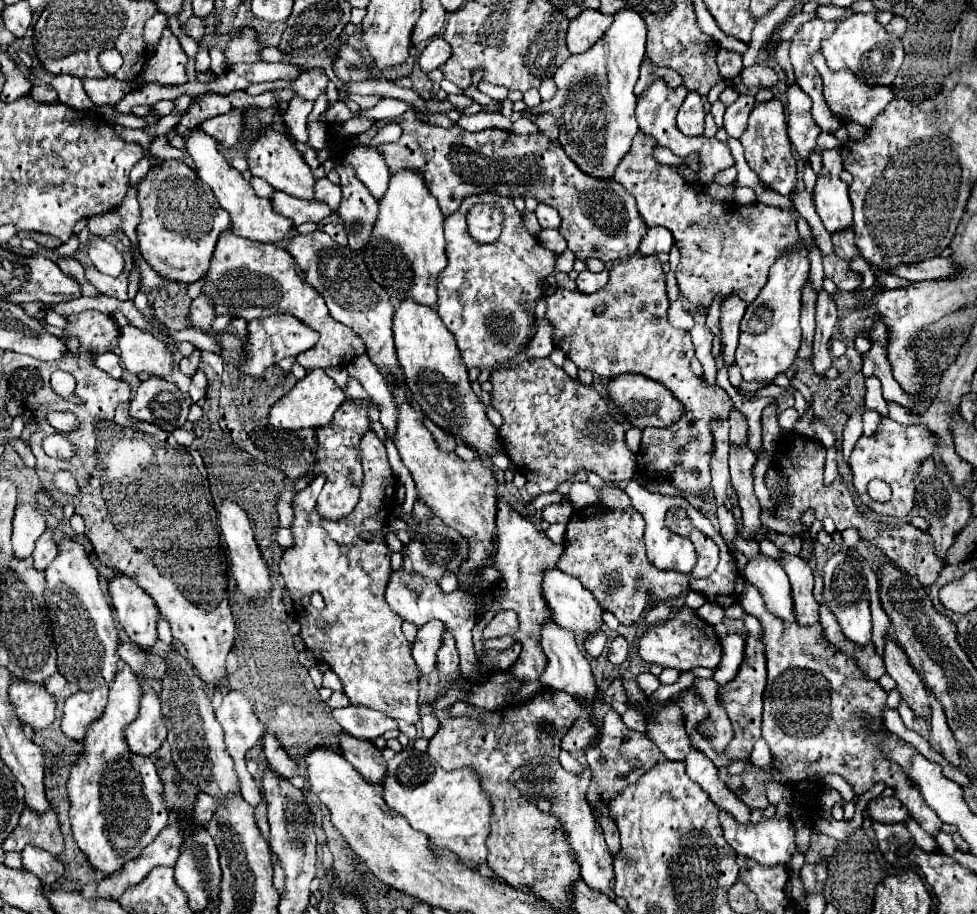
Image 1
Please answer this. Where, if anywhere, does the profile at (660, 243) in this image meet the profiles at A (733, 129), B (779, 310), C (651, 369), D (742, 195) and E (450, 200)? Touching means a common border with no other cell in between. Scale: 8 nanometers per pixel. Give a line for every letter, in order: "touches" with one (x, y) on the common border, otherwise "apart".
A: apart
B: apart
C: touches (646, 255)
D: apart
E: touches (640, 240)

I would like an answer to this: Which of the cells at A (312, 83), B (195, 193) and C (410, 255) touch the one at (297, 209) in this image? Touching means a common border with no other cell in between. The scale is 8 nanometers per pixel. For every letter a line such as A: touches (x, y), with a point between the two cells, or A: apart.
A: apart
B: apart
C: apart

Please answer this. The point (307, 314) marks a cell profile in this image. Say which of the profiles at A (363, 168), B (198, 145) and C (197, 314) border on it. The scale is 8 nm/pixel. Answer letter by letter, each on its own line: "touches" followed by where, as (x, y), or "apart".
A: apart
B: touches (249, 238)
C: touches (213, 301)

